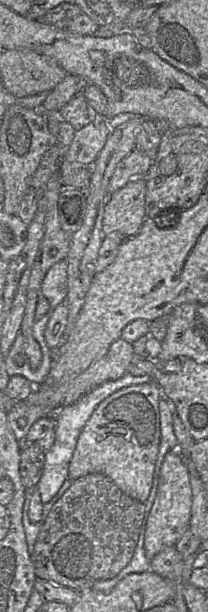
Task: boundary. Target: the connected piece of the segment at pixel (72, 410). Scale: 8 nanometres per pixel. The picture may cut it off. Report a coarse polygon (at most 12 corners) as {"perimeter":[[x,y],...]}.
{"perimeter":[[126,373],[52,415],[54,442],[36,484],[43,504],[68,478],[77,438],[97,405],[149,375]]}

